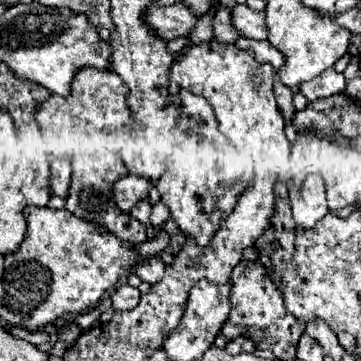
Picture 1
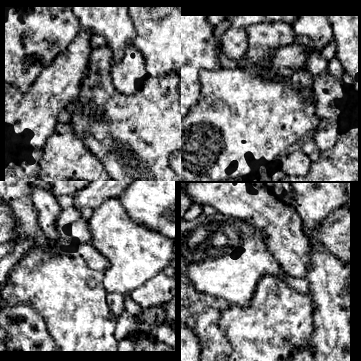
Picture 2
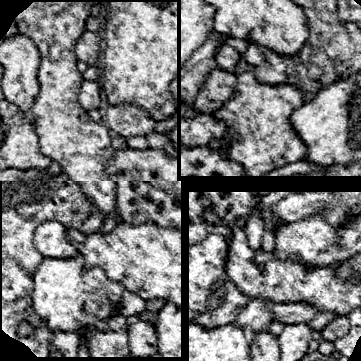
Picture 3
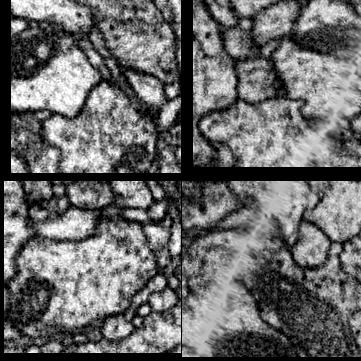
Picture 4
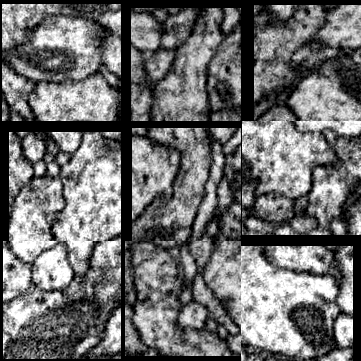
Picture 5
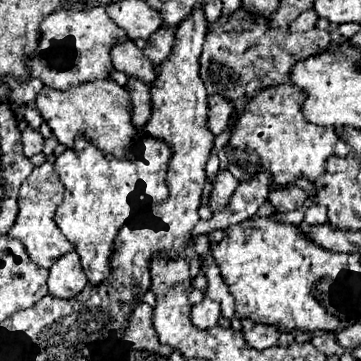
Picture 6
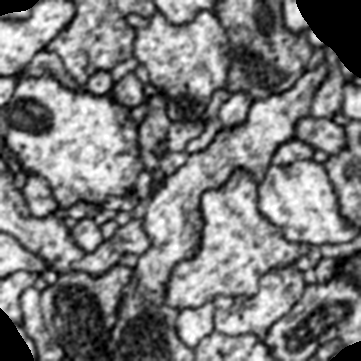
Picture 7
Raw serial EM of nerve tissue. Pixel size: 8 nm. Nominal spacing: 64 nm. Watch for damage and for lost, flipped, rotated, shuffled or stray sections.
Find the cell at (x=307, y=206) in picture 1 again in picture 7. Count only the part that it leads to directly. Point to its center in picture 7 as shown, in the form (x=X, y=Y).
(x=194, y=325)

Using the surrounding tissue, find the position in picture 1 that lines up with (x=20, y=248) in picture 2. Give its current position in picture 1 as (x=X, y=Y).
(x=187, y=45)

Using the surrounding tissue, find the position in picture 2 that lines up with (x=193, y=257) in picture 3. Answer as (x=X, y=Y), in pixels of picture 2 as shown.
(x=46, y=310)

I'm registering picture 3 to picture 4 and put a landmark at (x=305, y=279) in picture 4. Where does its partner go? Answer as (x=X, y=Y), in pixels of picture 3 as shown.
(x=24, y=217)

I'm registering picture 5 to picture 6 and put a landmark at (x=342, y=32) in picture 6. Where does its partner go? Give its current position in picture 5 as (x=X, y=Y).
(x=356, y=57)

